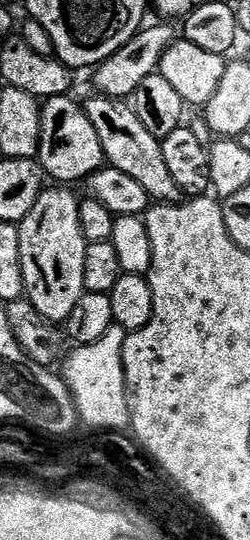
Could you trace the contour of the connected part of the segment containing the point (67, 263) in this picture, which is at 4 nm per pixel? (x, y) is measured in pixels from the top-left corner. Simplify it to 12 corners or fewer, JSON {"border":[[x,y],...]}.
{"border":[[46,187],[18,225],[25,296],[51,323],[80,303],[79,198]]}

